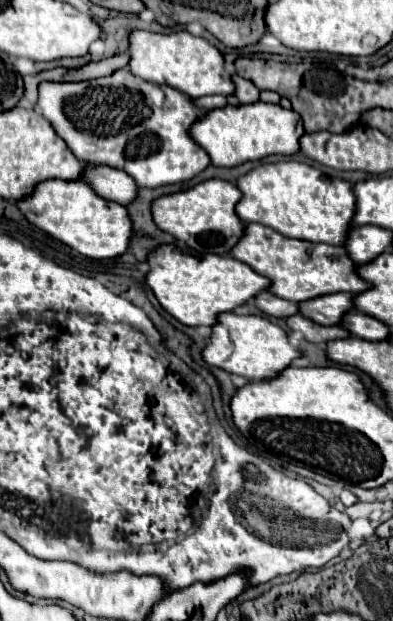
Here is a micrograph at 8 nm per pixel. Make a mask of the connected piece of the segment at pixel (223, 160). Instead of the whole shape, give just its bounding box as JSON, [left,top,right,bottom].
[191,103,305,167]

